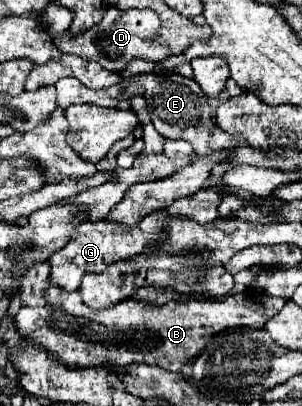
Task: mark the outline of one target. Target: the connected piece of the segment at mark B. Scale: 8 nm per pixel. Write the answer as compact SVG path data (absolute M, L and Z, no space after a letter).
M50 263L30 265L20 283L22 307L16 315L16 325L22 335L34 343L46 347L54 357L70 367L94 367L102 363L130 365L146 363L168 371L180 371L202 351L204 343L226 327L254 327L260 329L266 319L274 317L286 299L264 295L260 291L246 291L228 295L220 301L188 299L182 303L166 303L154 307L138 299L122 301L106 309L90 309L82 303L82 297L72 291L66 293L50 283Z

